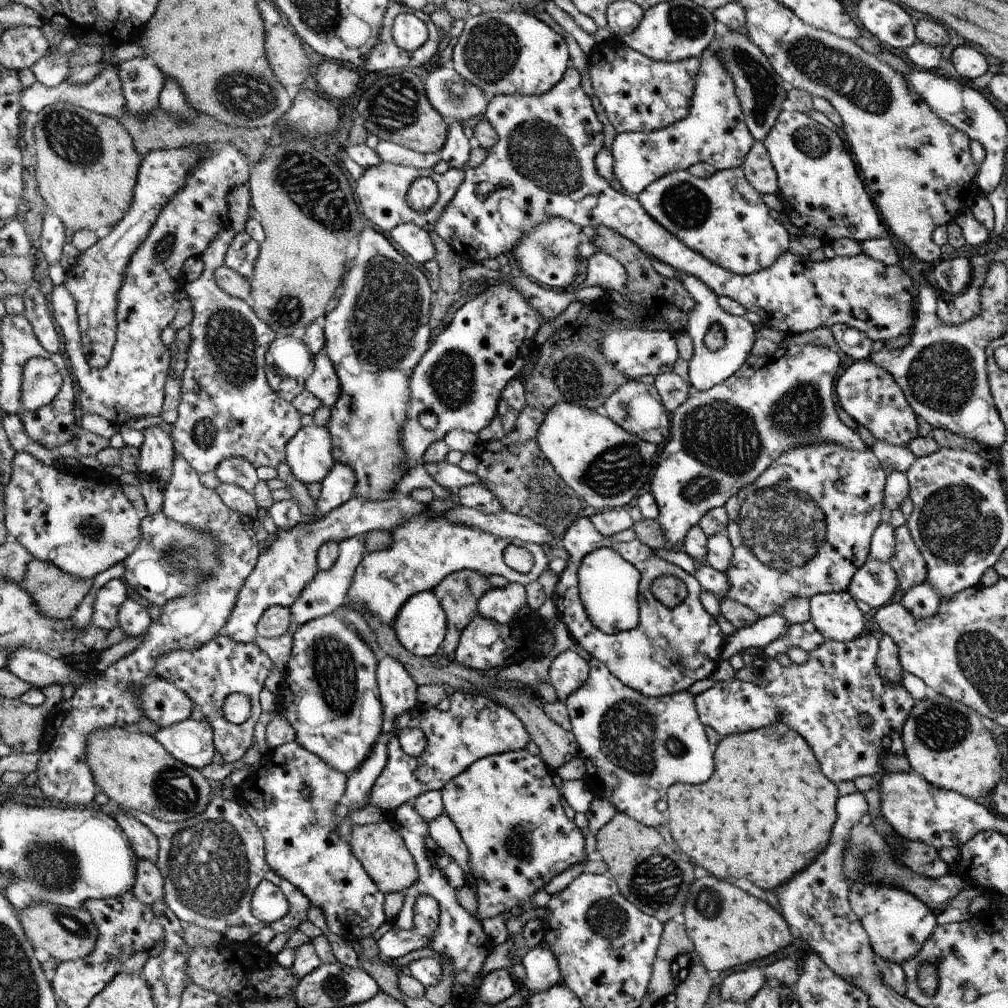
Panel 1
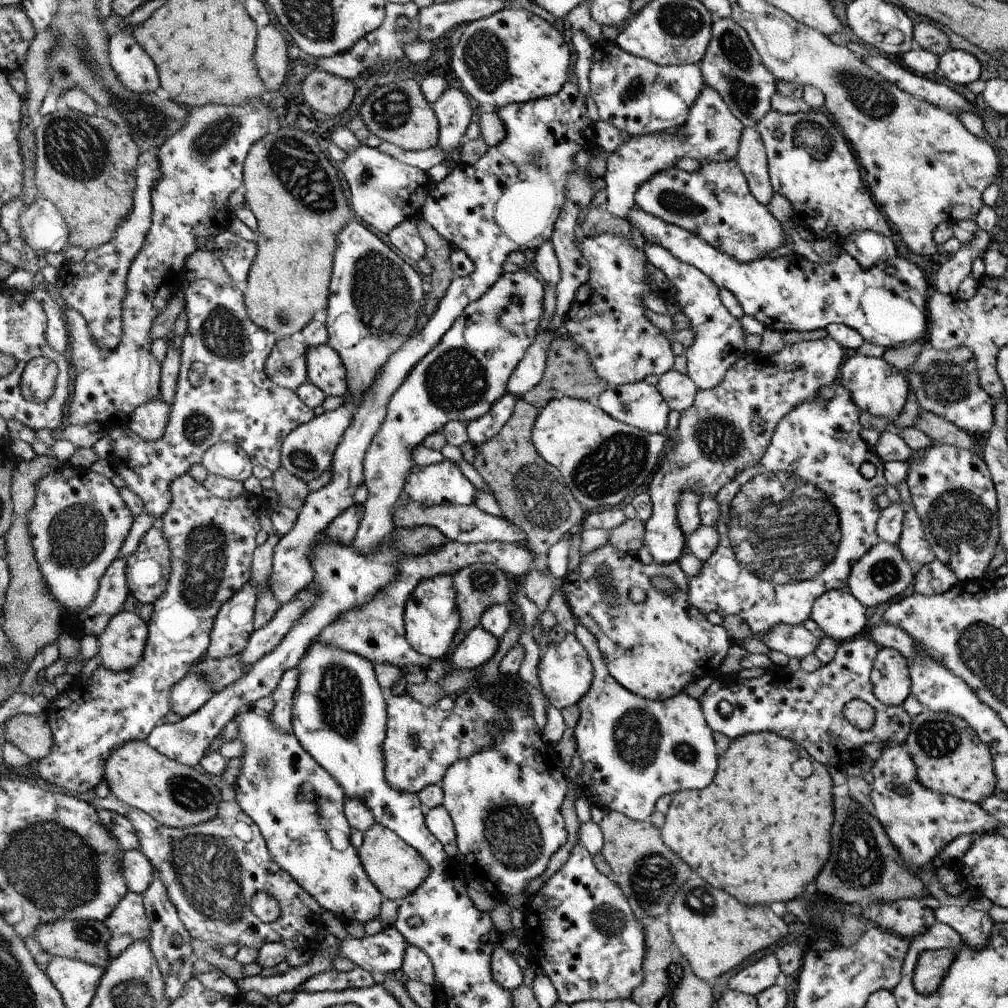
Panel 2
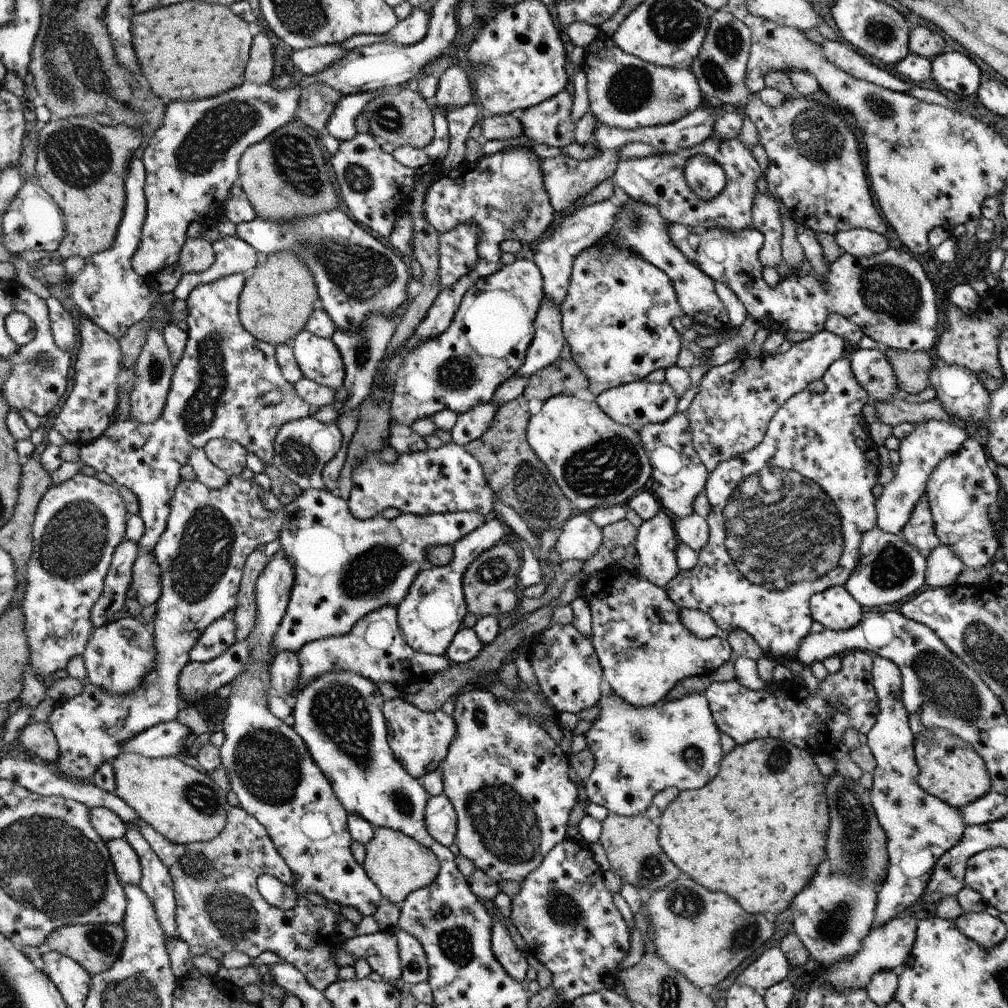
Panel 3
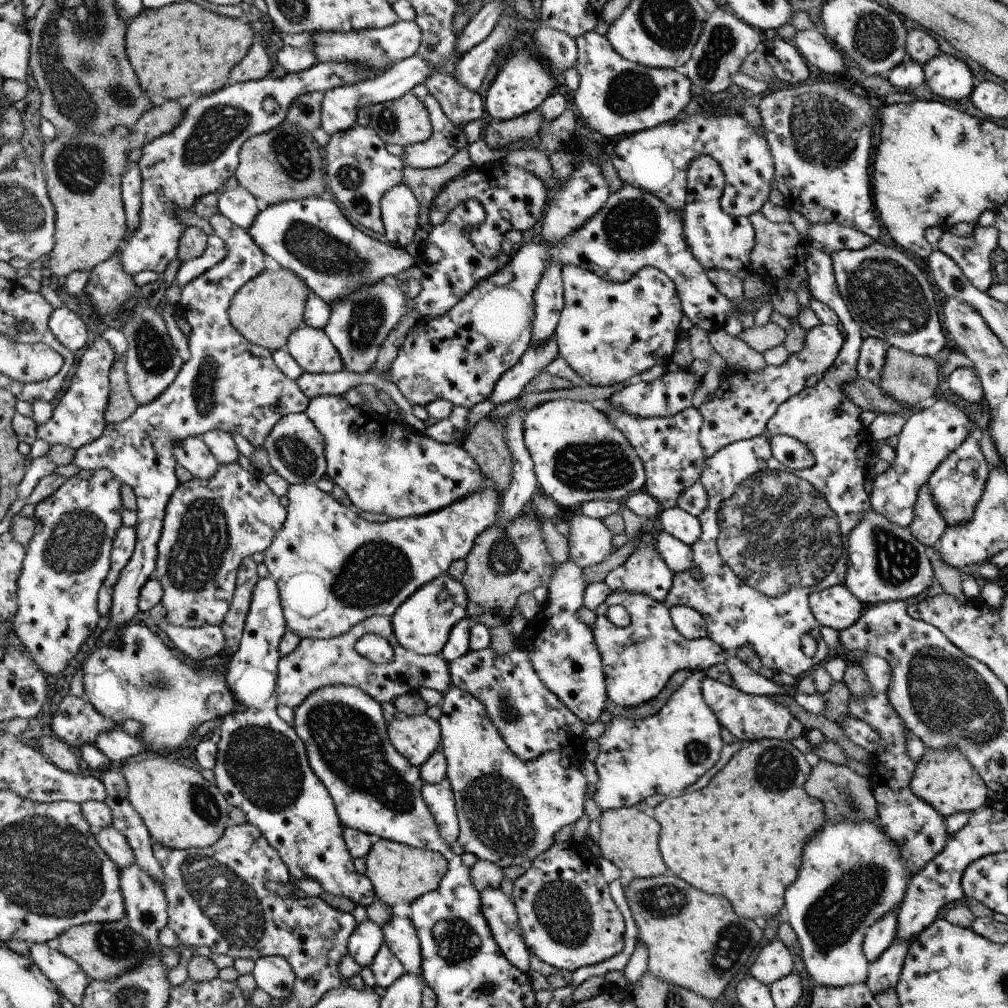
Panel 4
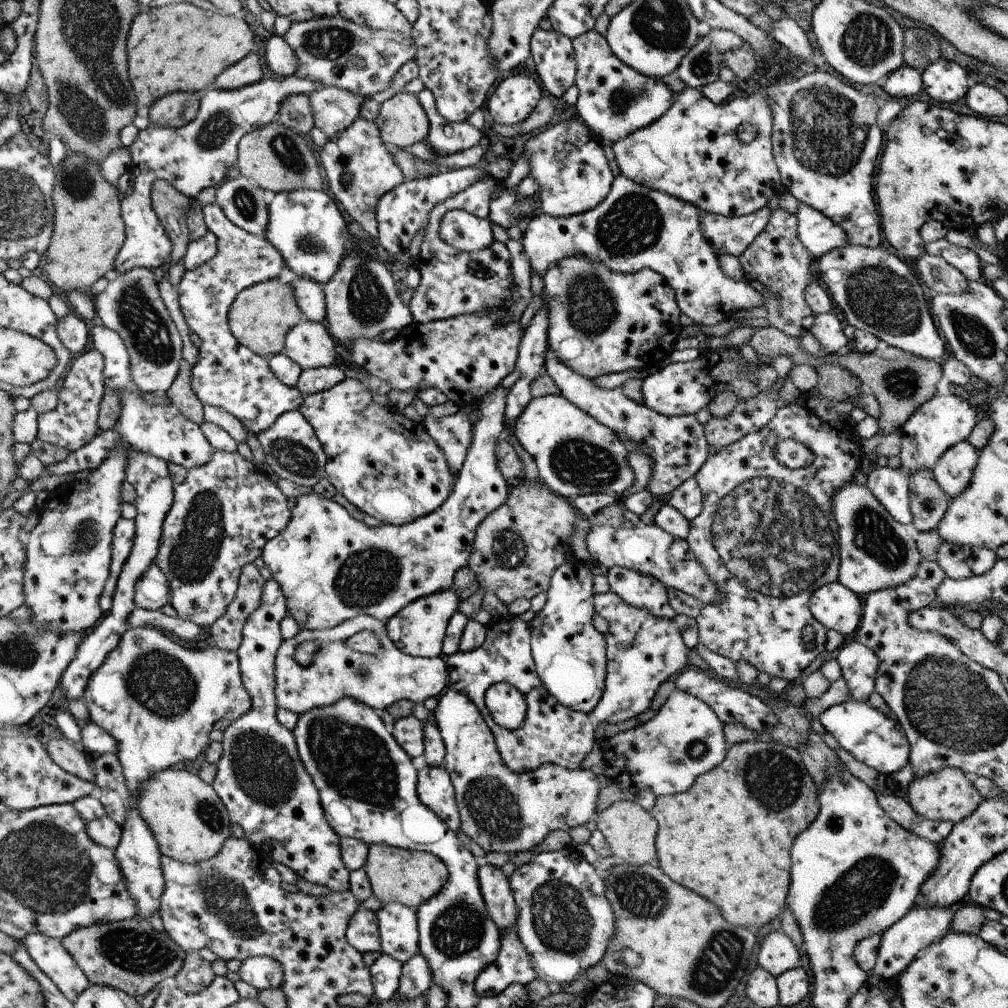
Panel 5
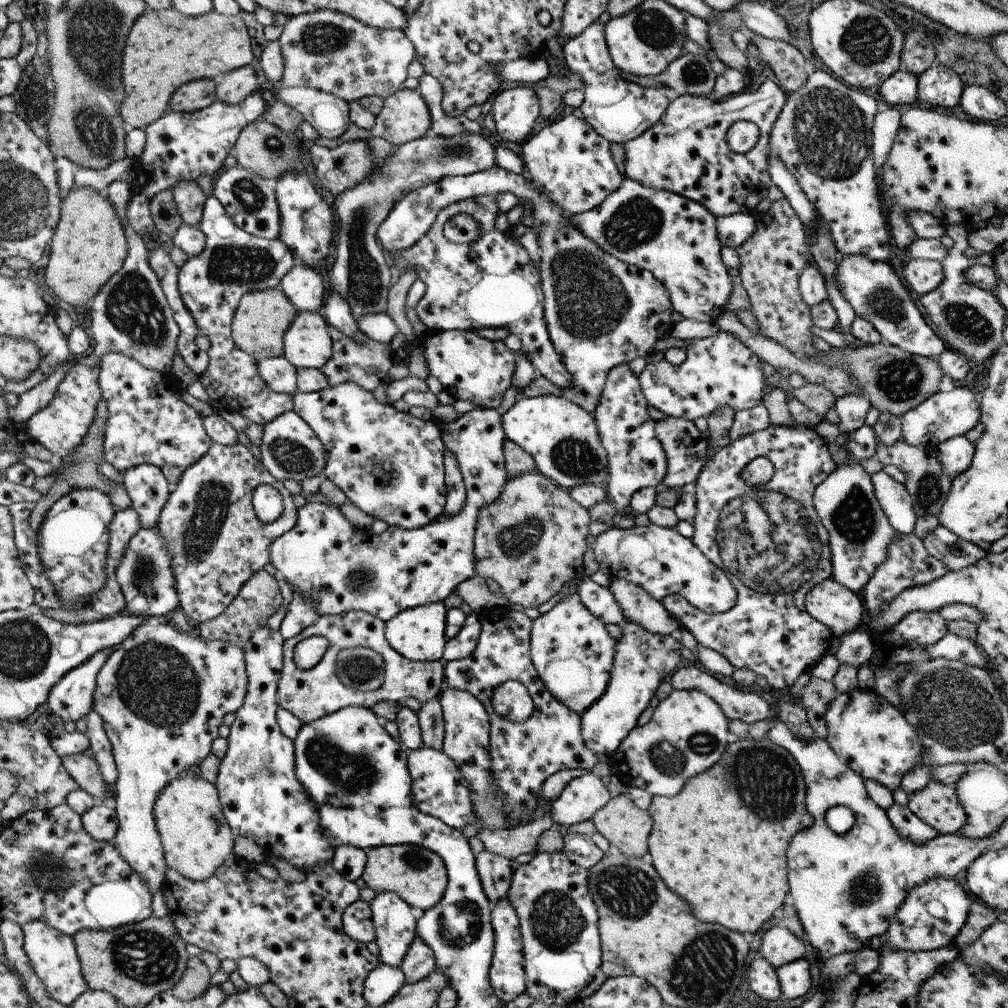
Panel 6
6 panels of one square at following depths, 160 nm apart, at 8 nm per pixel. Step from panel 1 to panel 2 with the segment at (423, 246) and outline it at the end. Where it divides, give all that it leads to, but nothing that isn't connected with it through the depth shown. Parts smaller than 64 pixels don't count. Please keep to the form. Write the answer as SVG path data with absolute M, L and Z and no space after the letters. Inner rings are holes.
M418 219L403 220L398 227L388 234L392 246L414 262L422 260L427 251L426 243L419 233L418 221Z

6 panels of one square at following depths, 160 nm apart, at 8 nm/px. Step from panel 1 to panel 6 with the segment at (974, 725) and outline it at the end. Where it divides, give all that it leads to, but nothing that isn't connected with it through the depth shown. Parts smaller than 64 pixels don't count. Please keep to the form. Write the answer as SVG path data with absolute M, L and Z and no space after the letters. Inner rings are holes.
M931 781L922 791L910 794L907 805L940 835L958 833L967 822L967 813L959 800L957 788L940 781Z

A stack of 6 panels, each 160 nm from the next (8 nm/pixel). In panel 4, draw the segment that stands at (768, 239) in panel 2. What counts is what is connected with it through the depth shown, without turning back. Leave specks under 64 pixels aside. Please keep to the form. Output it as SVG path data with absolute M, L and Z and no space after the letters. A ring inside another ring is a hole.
M699 103L695 114L690 114L682 120L676 119L674 124L666 122L620 140L614 146L612 156L614 169L623 184L654 194L674 210L683 210L689 194L687 189L688 168L691 167L691 162L696 160L698 156L710 156L718 162L720 170L724 172L723 212L734 217L755 215L768 201L768 194L772 190L774 162L772 162L771 149L768 148L767 137L764 134L764 126L753 128L748 124L749 120L750 118L746 117L741 110L717 113L712 109L708 110L706 104Z

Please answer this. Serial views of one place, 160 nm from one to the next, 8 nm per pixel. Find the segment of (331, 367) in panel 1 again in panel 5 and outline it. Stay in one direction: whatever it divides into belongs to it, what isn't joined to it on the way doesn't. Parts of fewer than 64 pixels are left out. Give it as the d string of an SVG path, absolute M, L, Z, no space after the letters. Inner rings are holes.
M304 319L292 327L283 350L303 371L339 363L341 350L326 325Z

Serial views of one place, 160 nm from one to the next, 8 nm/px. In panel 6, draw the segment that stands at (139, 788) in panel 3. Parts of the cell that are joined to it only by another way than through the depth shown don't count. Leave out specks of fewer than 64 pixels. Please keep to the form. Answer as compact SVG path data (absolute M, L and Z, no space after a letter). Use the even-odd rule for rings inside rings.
M186 772L172 779L155 802L156 828L162 837L167 866L195 881L206 880L233 856L231 825L215 784Z

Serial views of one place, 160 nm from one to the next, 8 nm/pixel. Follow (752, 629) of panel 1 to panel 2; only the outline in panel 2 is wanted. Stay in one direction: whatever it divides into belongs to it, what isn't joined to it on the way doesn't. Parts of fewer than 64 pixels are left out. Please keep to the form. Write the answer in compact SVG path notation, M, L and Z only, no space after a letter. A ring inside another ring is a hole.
M780 624L772 627L761 641L770 649L783 652L789 658L799 660L807 654L813 653L819 643L804 625Z

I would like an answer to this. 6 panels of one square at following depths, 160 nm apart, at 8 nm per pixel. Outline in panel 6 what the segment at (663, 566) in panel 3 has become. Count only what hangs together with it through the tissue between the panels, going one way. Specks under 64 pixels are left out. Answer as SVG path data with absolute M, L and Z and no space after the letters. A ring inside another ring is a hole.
M613 579L609 588L619 602L628 621L642 625L648 632L670 635L680 628L663 602L653 597L644 587L626 579Z

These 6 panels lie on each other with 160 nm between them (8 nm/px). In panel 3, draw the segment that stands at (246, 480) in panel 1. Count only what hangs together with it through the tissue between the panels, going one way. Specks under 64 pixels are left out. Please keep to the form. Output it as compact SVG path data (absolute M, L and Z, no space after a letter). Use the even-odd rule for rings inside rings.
M212 439L202 449L210 462L230 477L240 477L242 470L247 467L247 450L232 439Z

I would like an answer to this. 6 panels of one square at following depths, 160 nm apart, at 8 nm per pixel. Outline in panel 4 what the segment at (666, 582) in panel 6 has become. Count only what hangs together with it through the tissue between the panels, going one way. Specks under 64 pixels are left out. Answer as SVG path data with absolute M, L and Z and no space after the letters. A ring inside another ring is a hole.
M582 514L572 516L567 522L568 530L568 552L570 553L569 561L574 562L576 566L584 569L599 564L604 559L610 557L612 552L616 552L612 547L612 532L601 522L601 520L592 519ZM664 531L658 532L655 537L656 552L671 568L673 574L682 574L693 569L693 551L690 546Z

